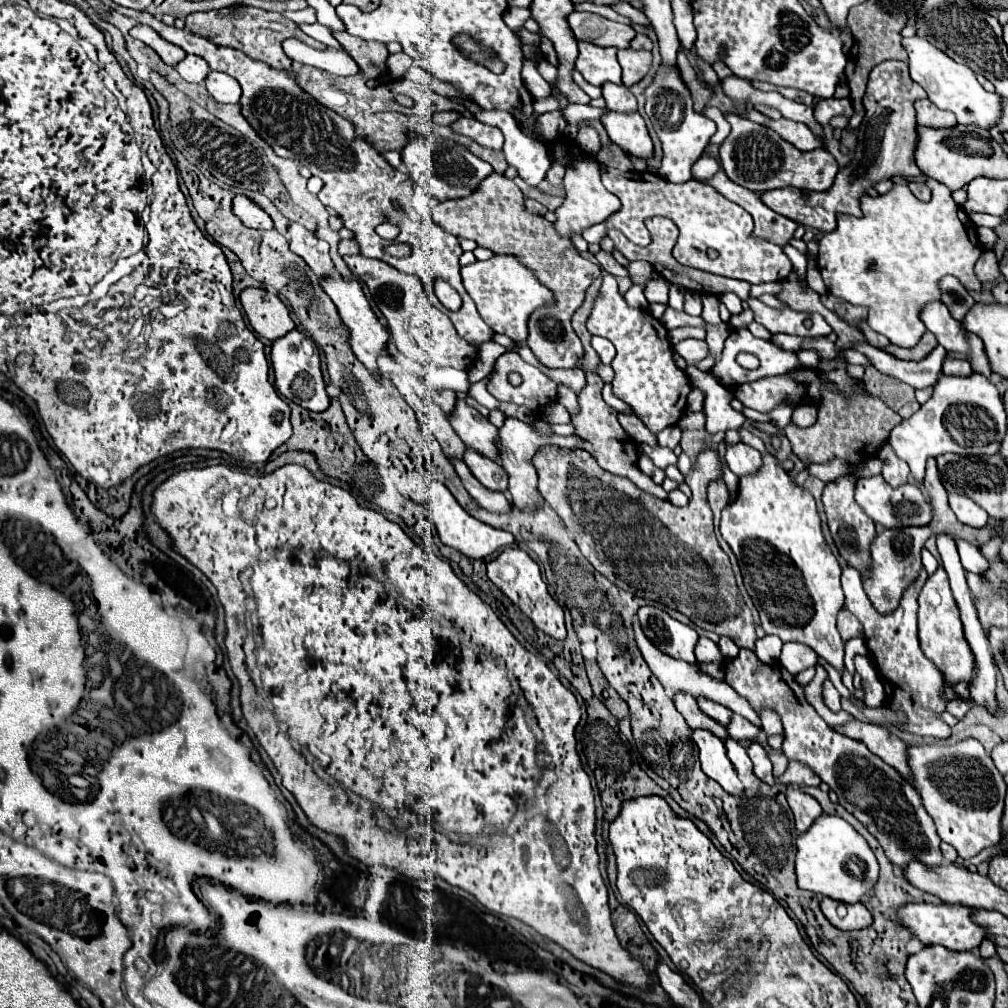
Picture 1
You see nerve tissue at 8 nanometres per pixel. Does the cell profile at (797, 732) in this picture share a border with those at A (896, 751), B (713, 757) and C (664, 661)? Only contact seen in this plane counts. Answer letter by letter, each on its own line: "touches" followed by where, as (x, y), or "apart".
A: touches (871, 752)
B: apart
C: touches (742, 696)

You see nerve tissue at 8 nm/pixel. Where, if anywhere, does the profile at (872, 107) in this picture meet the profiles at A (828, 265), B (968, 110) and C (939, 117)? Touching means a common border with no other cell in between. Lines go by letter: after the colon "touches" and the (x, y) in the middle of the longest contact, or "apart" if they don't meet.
A: touches (846, 213)
B: touches (915, 81)
C: touches (915, 109)

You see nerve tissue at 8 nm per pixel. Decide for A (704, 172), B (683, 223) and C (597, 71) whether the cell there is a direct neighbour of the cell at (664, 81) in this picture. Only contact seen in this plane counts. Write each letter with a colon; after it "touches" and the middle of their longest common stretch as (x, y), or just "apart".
A: touches (693, 165)
B: touches (673, 183)
C: apart

